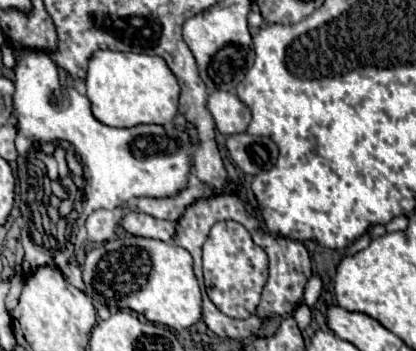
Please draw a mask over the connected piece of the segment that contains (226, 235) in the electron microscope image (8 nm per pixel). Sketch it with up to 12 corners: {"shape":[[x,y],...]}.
{"shape":[[234,220],[204,244],[204,286],[232,318],[254,314],[268,256]]}

